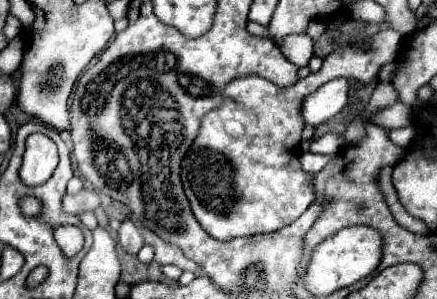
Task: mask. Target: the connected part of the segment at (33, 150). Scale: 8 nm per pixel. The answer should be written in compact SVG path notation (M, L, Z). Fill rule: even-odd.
M41 133L27 137L19 176L27 186L41 185L57 167L57 147Z

